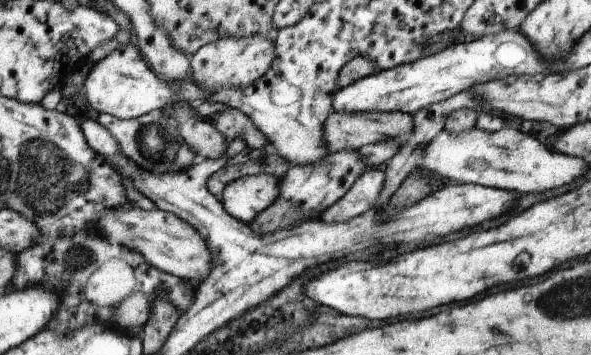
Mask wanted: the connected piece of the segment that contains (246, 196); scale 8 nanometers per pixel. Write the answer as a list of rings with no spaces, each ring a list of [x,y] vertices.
[[[256,174],[240,178],[228,184],[222,192],[221,204],[230,216],[250,224],[260,212],[264,212],[280,196],[282,177]]]

